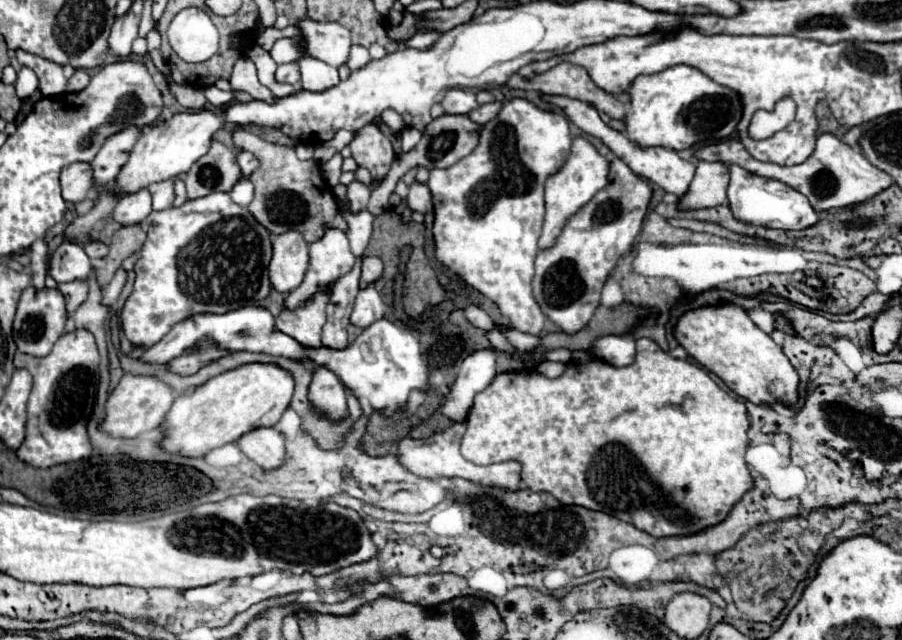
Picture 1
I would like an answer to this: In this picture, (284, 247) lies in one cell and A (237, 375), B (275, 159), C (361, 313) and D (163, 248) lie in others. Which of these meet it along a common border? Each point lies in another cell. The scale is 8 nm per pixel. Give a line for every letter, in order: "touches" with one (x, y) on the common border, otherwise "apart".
A: apart
B: touches (294, 230)
C: apart
D: touches (269, 263)

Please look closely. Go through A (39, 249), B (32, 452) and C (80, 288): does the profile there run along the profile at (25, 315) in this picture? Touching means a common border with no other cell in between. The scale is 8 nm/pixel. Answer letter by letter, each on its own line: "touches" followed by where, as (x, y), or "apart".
A: touches (35, 288)
B: touches (46, 354)
C: touches (64, 301)

